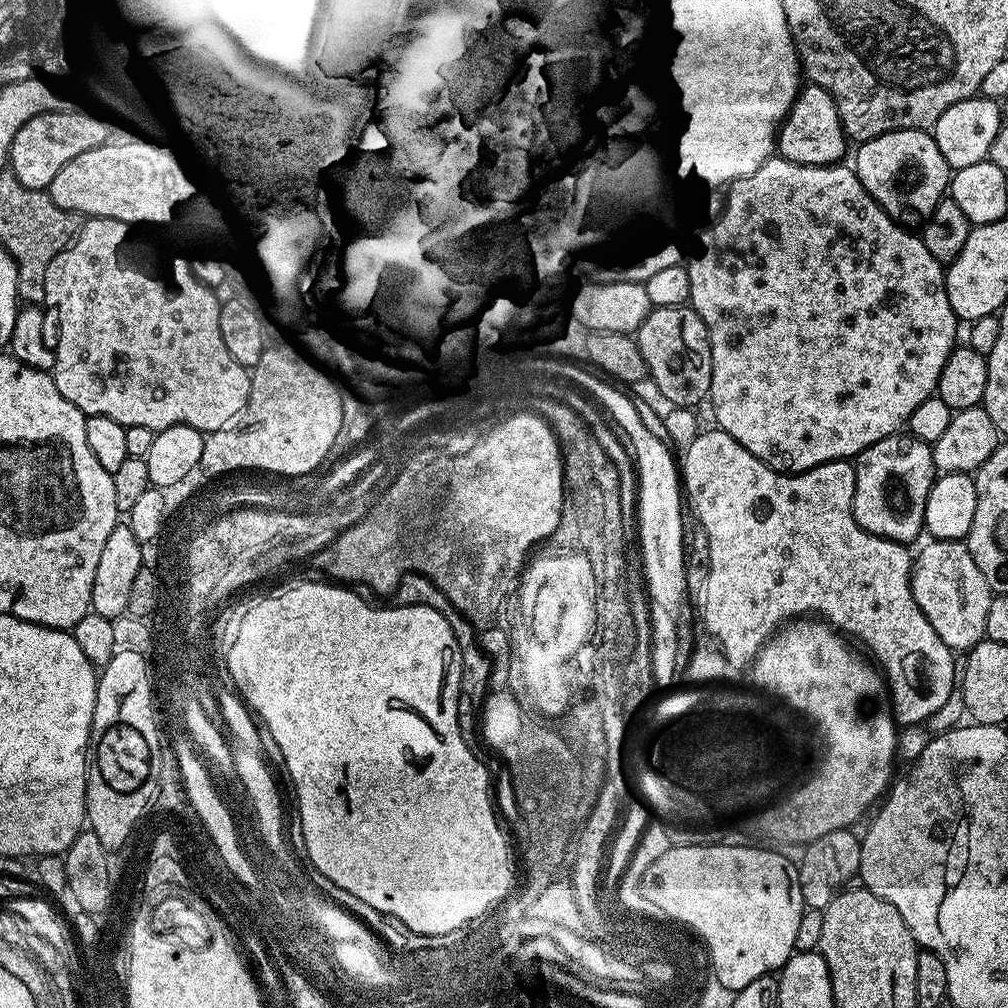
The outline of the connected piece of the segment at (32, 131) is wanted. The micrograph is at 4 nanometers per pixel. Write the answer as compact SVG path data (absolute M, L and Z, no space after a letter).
M47 112L38 114L38 118L30 118L22 130L14 138L12 147L8 149L8 164L13 174L17 176L18 182L24 187L31 189L47 189L50 182L54 182L54 174L66 166L66 162L78 158L78 154L86 154L86 150L94 150L98 146L109 143L108 124L103 120L103 115L87 112Z

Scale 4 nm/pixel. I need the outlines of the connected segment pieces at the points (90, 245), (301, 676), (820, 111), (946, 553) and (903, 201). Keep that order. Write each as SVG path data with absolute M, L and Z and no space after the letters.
M110 218L85 219L72 243L49 263L45 276L45 294L51 302L53 300L56 303L56 320L60 323L60 337L54 340L56 364L50 375L56 381L62 398L74 402L74 406L78 406L78 410L82 410L85 417L114 418L114 422L124 425L125 428L146 426L154 433L179 424L190 426L205 434L229 427L243 417L244 410L248 407L252 377L249 369L238 366L238 362L230 358L230 350L226 350L226 346L222 343L222 330L218 330L221 301L212 297L215 296L213 289L200 284L194 278L194 274L190 274L190 266L183 255L171 256L168 252L159 252L158 249L135 240L132 232L133 229L129 225Z
M332 582L323 583L300 584L297 588L286 589L285 592L269 594L260 599L258 606L254 606L250 614L240 617L240 623L234 628L228 656L228 670L232 675L235 690L258 717L262 727L274 734L274 742L278 742L278 750L282 750L284 768L288 771L292 785L296 787L304 845L311 867L323 879L354 894L354 898L386 915L400 919L412 932L450 934L452 930L466 927L488 916L497 905L509 899L513 891L512 860L508 857L508 840L500 829L501 821L489 792L490 773L485 761L480 761L479 755L462 742L458 728L462 654L456 629L453 624L446 622L446 618L442 618L442 614L438 614L438 610L430 606L415 604L375 608L362 597L355 596L352 593L355 591L347 587L337 586Z
M809 83L801 89L787 119L781 125L778 133L779 155L785 160L806 166L838 164L845 159L844 144L846 145L844 127L834 98L818 85Z
M929 539L927 543L914 556L912 597L948 648L973 648L986 636L986 614L990 614L994 595L992 587L986 582L982 570L978 570L978 562L974 562L964 540Z
M899 128L893 132L882 134L878 138L870 138L869 140L863 141L863 143L861 143L857 148L860 149L856 152L856 164L854 163L854 171L857 178L862 182L862 186L865 190L867 190L868 193L876 199L878 206L882 206L882 210L886 210L886 214L890 214L890 218L896 221L897 224L903 224L905 226L916 226L912 224L923 226L927 224L928 220L931 219L934 214L936 207L940 205L941 200L945 199L946 193L950 188L950 169L946 162L946 158L942 158L942 150L938 150L935 135L933 135L931 131L923 128Z

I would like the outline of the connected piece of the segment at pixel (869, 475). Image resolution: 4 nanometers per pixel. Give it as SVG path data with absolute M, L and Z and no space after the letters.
M911 434L887 436L863 454L855 457L856 489L854 518L860 528L875 536L885 536L907 545L925 531L926 502L936 481L938 469L932 457L932 445Z

